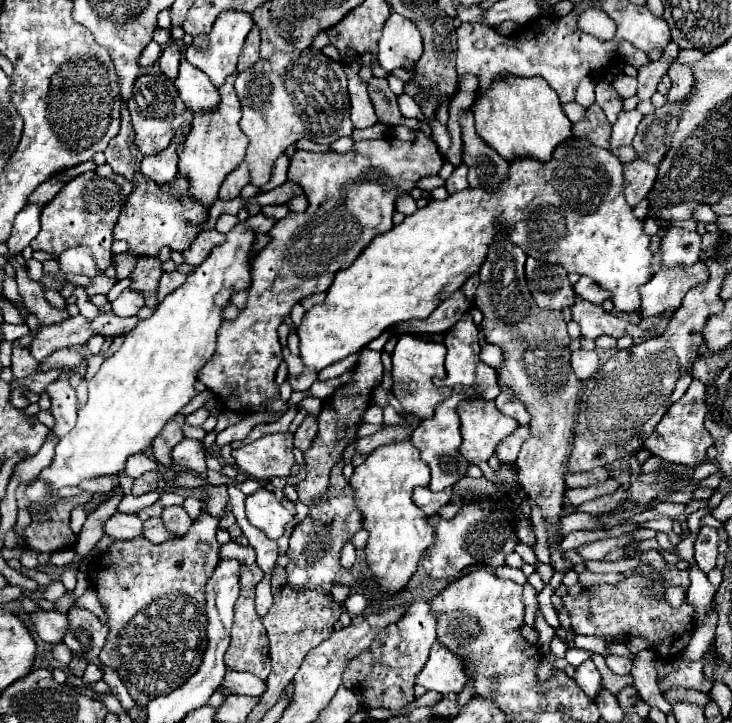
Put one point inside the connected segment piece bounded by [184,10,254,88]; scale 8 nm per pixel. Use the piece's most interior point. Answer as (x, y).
(216, 53)

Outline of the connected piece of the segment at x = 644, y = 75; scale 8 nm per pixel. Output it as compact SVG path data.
M672 42L664 48L664 58L658 62L650 62L646 66L638 68L638 87L637 96L639 101L650 99L656 92L656 86L660 82L661 77L666 75L672 60L678 54L678 46Z

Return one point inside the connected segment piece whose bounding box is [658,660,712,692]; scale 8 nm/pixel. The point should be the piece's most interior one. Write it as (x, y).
(690, 675)

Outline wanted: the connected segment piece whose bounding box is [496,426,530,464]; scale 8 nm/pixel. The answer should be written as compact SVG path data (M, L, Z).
M518 426L518 430L516 430L514 434L506 436L506 438L498 444L498 448L496 448L496 454L498 454L500 462L512 464L512 462L516 460L518 452L520 452L522 442L524 442L528 436L530 436L530 428L528 428L528 426Z

